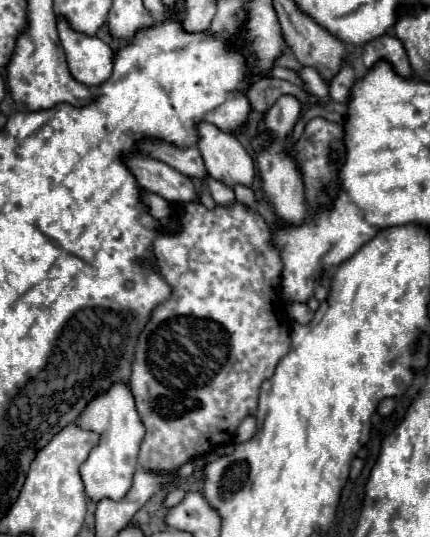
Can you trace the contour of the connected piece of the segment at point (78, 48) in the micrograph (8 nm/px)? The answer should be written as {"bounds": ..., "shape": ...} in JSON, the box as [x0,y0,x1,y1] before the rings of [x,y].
{"bounds":[58,18,114,86],"shape":[[[58,18],[60,44],[66,54],[70,74],[84,86],[98,86],[110,78],[114,52],[98,36],[76,32],[66,18]]]}

